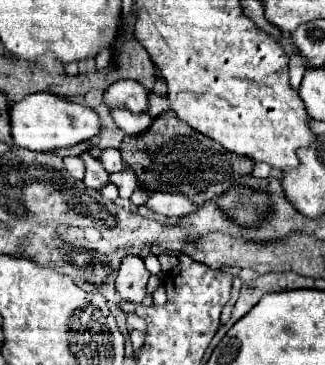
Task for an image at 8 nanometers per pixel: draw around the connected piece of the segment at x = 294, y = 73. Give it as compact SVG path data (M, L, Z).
M295 48L294 53L289 58L289 76L291 87L298 92L299 86L303 79L305 71L304 58L300 55L299 50Z

